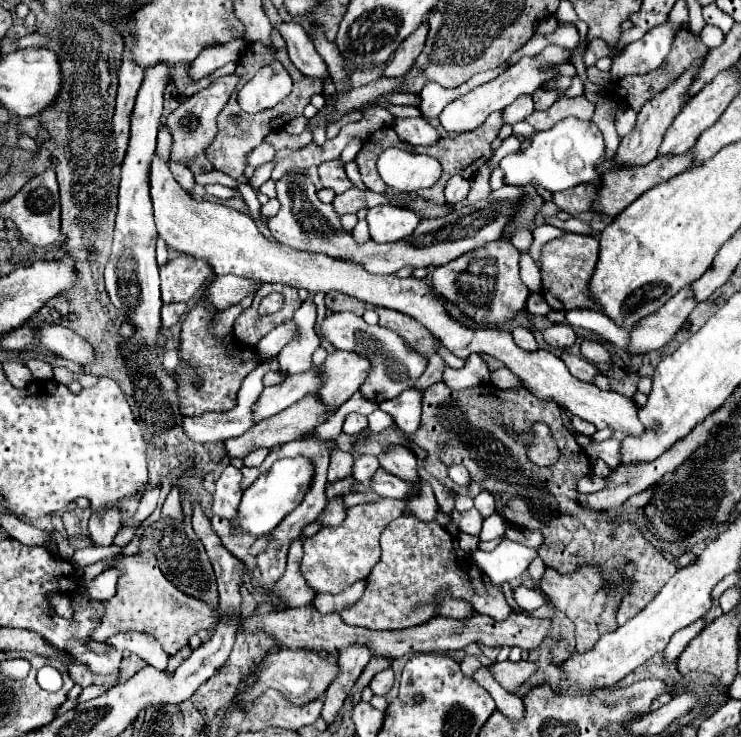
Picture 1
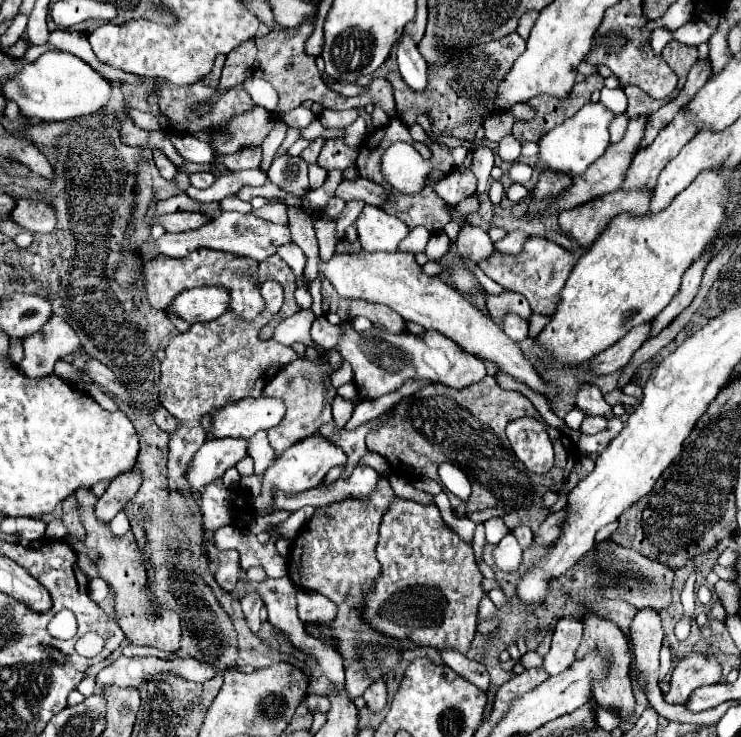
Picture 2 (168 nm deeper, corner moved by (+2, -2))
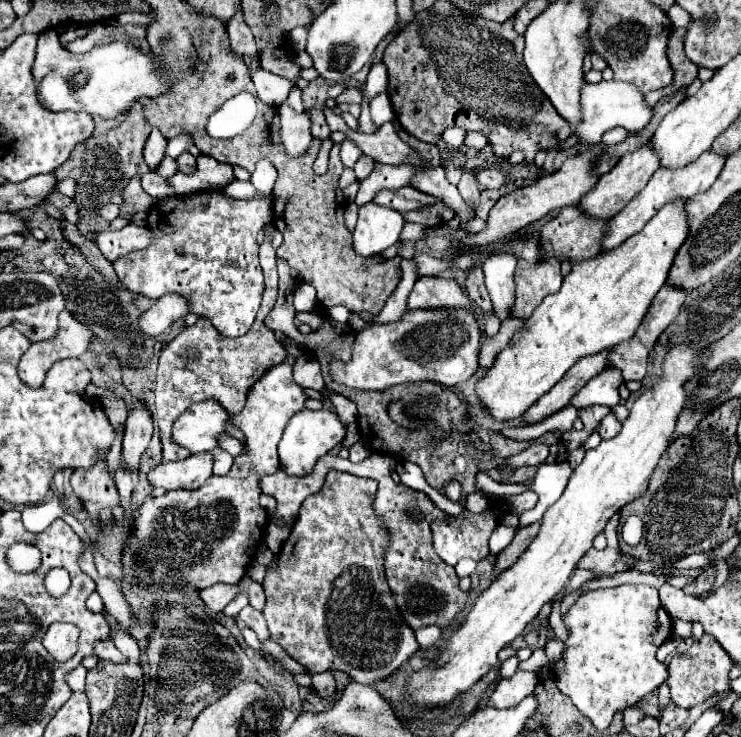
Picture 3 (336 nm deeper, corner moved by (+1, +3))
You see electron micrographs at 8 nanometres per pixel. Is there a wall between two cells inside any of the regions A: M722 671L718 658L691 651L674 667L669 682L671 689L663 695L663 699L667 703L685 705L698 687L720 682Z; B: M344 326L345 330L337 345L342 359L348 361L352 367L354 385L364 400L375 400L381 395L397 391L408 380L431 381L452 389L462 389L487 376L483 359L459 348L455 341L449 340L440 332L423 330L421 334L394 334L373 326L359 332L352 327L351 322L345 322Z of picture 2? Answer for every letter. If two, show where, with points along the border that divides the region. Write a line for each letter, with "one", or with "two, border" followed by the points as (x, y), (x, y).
A: one
B: one

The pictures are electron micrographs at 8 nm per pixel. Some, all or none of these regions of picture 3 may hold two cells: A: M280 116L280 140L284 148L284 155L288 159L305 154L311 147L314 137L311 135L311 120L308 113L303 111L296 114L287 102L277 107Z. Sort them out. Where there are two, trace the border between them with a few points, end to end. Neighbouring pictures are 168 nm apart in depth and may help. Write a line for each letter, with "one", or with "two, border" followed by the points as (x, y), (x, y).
A: one

